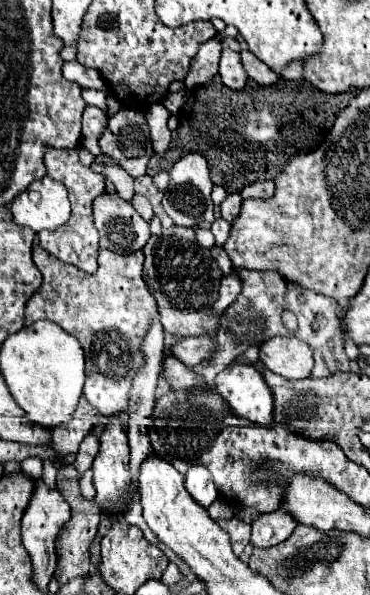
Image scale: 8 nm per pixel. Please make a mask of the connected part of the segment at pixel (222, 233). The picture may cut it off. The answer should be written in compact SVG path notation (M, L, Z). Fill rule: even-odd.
M216 219L210 227L210 231L214 233L216 237L216 245L224 245L226 239L228 239L228 231L230 231L230 223L226 223L224 219Z

